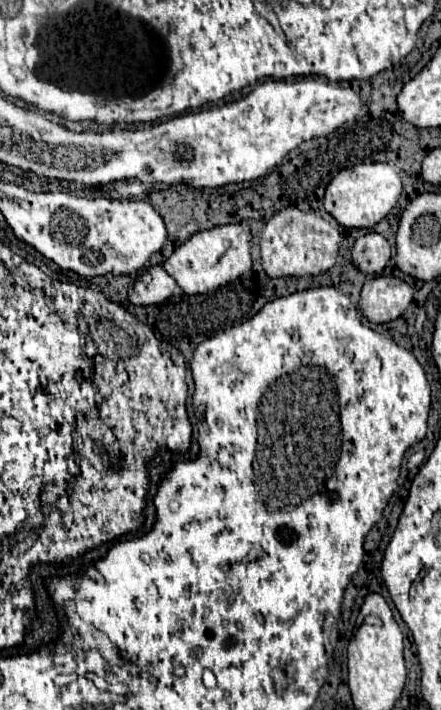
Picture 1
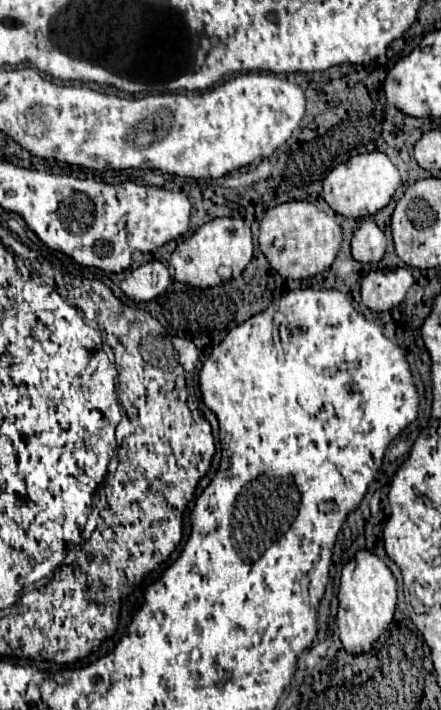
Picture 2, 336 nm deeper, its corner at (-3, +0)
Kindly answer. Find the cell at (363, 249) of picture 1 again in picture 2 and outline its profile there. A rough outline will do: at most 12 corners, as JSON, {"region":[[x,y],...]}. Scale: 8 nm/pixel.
{"region":[[373,219],[353,233],[355,261],[379,263],[385,235]]}

